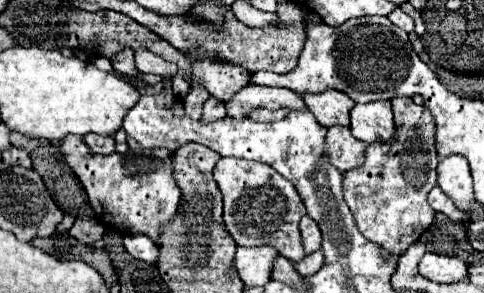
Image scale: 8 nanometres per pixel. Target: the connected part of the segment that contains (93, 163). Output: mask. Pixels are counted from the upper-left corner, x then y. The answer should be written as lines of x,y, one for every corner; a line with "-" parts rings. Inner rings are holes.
67,136
61,154
81,180
97,222
119,234
143,234
159,246
161,228
175,218
181,188
173,178
173,152
167,148
133,148
125,154
91,154
81,136

